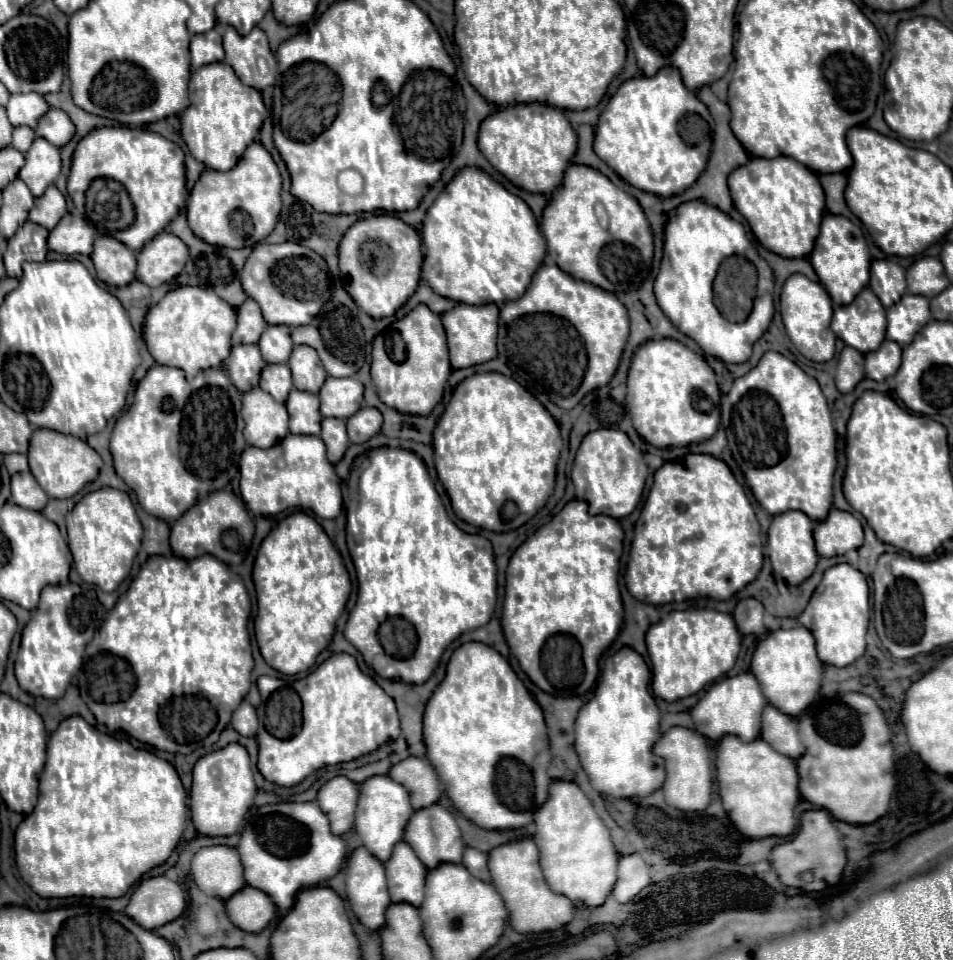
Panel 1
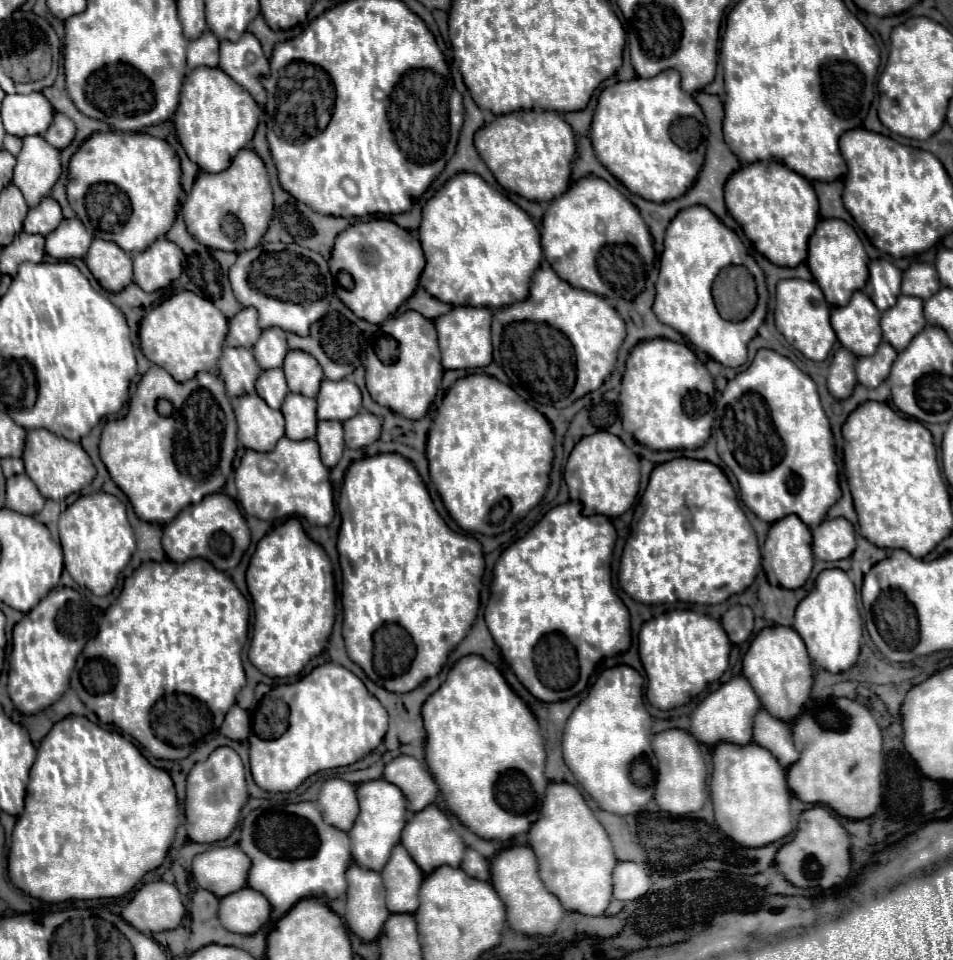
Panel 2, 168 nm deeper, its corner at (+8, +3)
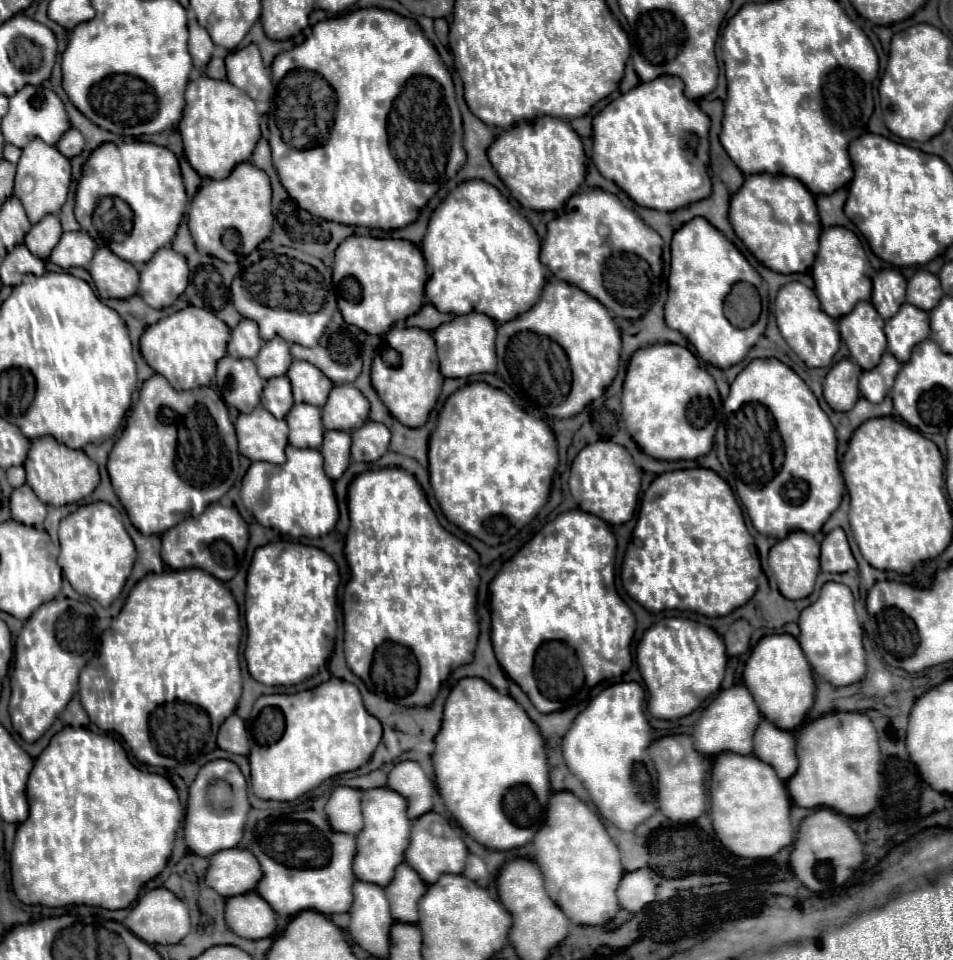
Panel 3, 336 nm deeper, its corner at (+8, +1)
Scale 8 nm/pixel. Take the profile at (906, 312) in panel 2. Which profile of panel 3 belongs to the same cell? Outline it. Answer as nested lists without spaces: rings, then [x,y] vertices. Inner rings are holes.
[[[903,303],[901,311],[893,319],[885,321],[885,335],[889,343],[889,353],[905,363],[911,349],[929,337],[929,313]]]

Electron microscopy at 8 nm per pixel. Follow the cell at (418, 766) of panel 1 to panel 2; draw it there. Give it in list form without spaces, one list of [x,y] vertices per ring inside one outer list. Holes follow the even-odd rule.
[[[401,755],[393,759],[389,765],[385,765],[383,779],[397,785],[403,791],[405,799],[409,801],[407,811],[411,813],[425,809],[437,797],[437,783],[431,771],[415,757]]]

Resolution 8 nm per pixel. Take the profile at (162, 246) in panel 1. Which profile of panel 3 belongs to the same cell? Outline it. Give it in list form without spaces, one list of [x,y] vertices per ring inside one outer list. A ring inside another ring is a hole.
[[[161,247],[161,251],[141,267],[139,275],[139,295],[155,309],[173,305],[189,283],[185,257],[171,247]]]

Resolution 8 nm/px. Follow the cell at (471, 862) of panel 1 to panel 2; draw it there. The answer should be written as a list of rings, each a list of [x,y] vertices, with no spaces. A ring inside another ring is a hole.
[[[475,849],[465,851],[465,861],[461,863],[461,869],[479,881],[489,881],[489,877],[491,877],[489,863]]]

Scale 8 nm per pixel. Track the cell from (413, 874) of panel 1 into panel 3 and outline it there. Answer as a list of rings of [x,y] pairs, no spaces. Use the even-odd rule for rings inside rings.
[[[399,863],[393,881],[385,887],[385,895],[389,899],[393,919],[399,923],[417,923],[417,903],[421,895],[427,891],[427,885],[421,881],[417,871],[413,871],[407,863]]]

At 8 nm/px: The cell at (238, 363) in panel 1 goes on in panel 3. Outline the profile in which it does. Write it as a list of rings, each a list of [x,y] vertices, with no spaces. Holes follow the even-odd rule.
[[[225,355],[217,363],[215,381],[225,403],[237,407],[241,413],[249,413],[259,405],[265,381],[257,375],[251,359],[233,359]]]

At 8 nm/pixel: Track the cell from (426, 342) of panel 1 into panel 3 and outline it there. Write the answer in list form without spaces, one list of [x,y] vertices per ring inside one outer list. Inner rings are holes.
[[[393,325],[385,335],[385,341],[401,355],[401,365],[399,367],[383,365],[381,357],[375,356],[371,367],[371,385],[399,423],[407,427],[421,427],[427,421],[429,411],[435,407],[445,379],[439,371],[433,337],[429,331],[419,327]]]

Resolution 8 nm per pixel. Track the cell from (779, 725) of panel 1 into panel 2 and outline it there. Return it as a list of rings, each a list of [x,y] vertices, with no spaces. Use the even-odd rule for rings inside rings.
[[[759,709],[755,717],[753,741],[769,749],[773,757],[779,761],[779,765],[785,769],[791,767],[799,759],[799,753],[791,739],[791,725],[785,721],[777,721],[775,717],[769,717],[765,709]]]

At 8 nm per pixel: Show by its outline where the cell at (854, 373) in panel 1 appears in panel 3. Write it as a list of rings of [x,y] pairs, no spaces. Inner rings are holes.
[[[849,357],[833,365],[823,383],[823,395],[831,409],[849,411],[855,405],[855,401],[859,399],[859,389],[857,389],[859,373],[861,367]]]

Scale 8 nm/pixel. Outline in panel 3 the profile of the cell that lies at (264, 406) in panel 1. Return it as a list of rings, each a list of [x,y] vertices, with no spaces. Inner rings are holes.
[[[257,407],[249,415],[239,415],[235,421],[239,439],[239,453],[251,461],[285,463],[287,423],[285,419],[273,419],[265,407]]]

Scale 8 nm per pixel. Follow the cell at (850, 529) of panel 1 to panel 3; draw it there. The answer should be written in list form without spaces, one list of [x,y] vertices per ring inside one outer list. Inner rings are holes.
[[[833,529],[821,541],[821,569],[831,573],[843,573],[857,569],[857,561],[853,559],[847,535],[843,529]]]

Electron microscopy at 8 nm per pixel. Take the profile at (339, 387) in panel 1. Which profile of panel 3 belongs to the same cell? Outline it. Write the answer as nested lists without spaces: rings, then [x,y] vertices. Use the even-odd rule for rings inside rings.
[[[343,383],[333,387],[321,413],[325,429],[353,431],[353,427],[359,427],[367,421],[369,401],[361,395],[361,391],[355,385]]]

